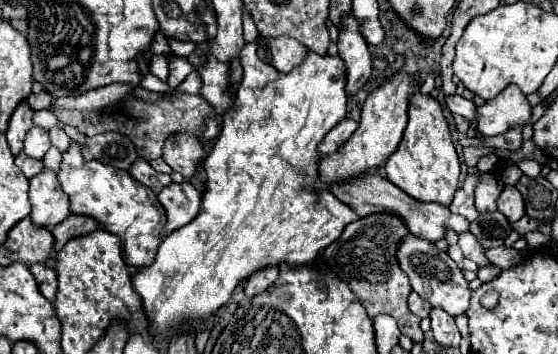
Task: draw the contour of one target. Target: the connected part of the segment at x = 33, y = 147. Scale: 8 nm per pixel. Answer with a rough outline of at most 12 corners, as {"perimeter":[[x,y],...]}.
{"perimeter":[[32,127],[24,139],[24,153],[42,159],[50,149],[48,131]]}

